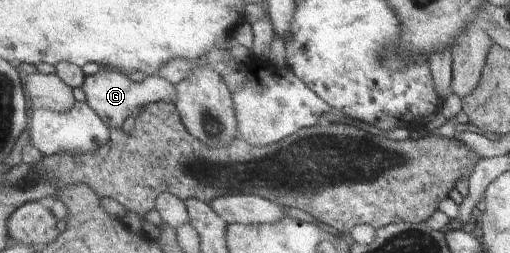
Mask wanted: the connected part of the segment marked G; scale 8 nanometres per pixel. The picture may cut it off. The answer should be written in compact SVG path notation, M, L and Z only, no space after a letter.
M102 68L96 74L86 76L82 89L85 93L86 101L98 111L99 115L105 119L112 129L117 128L118 130L123 129L123 125L125 125L127 117L137 117L137 115L140 113L140 109L146 105L149 105L150 103L176 103L176 87L172 83L169 83L166 79L163 79L161 76L147 76L145 81L137 83L132 79L129 79L128 73L124 73L123 71L115 70L113 68Z

